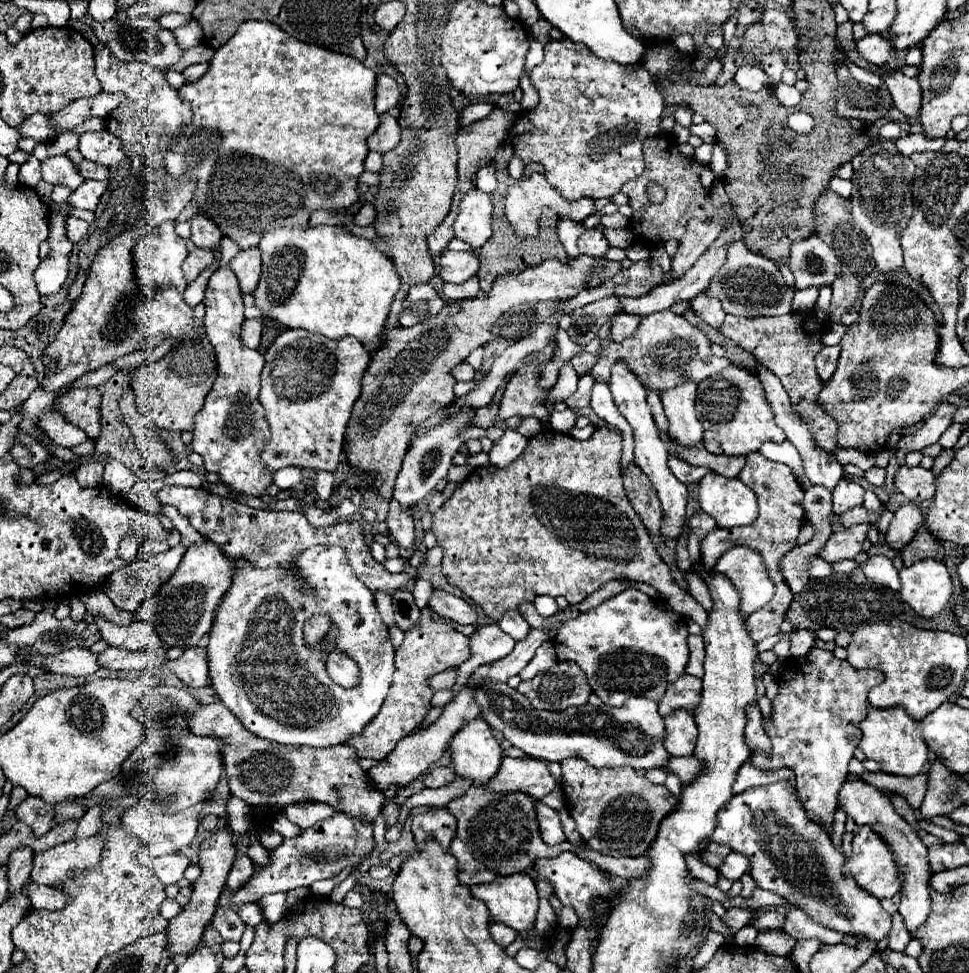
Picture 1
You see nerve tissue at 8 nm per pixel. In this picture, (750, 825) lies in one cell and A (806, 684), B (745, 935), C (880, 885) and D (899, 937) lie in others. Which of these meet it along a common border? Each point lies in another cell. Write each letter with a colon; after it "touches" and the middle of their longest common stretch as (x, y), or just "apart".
A: touches (806, 813)
B: apart
C: touches (856, 883)
D: touches (891, 926)

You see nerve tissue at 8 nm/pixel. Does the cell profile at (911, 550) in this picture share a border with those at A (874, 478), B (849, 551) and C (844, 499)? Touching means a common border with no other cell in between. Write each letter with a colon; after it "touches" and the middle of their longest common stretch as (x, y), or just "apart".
A: apart
B: apart
C: apart

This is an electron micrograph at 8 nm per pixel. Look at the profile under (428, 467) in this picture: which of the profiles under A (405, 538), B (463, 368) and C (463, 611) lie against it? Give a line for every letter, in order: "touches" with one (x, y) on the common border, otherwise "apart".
A: touches (401, 504)
B: apart
C: apart

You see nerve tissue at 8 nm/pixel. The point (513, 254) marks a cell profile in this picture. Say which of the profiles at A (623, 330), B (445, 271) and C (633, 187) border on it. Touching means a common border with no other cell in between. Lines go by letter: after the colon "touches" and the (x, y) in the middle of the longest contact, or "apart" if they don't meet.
A: apart
B: touches (478, 262)
C: apart

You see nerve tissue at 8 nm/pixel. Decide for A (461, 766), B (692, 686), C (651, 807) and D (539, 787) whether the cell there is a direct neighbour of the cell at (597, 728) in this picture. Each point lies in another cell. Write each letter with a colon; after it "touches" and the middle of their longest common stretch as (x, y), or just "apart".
A: touches (486, 721)
B: touches (658, 711)
C: touches (597, 766)
D: touches (537, 758)

